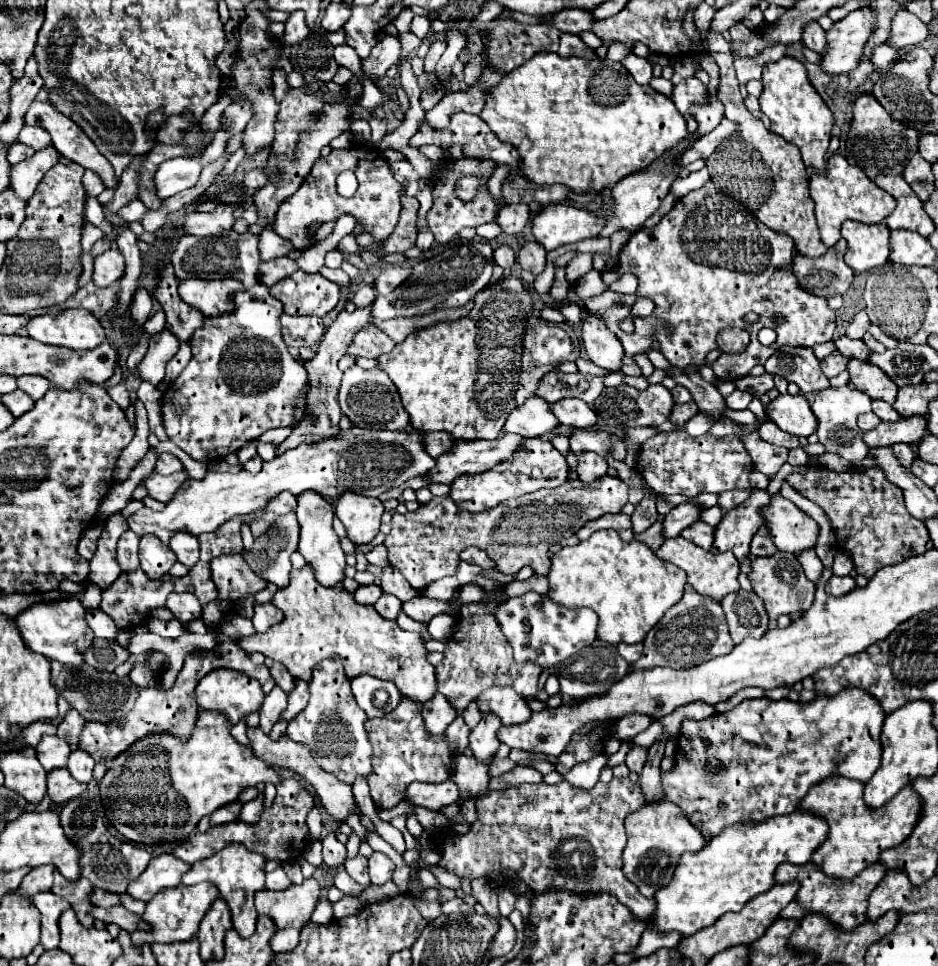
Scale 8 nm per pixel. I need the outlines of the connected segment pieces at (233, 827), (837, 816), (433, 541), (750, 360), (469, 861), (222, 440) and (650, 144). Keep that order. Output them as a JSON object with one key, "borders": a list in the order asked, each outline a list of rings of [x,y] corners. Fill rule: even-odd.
{"borders":[[[[283,779],[279,785],[277,785],[277,797],[273,801],[273,807],[271,809],[265,809],[263,815],[261,815],[261,821],[255,823],[255,825],[245,825],[243,821],[233,821],[233,823],[227,823],[227,825],[219,825],[217,829],[205,833],[205,835],[193,835],[189,837],[187,841],[183,841],[179,847],[173,849],[173,855],[185,863],[195,863],[199,859],[205,859],[205,857],[211,857],[213,851],[219,851],[223,849],[225,845],[237,841],[237,843],[243,843],[245,847],[265,855],[265,859],[279,859],[281,863],[283,861],[289,861],[289,859],[299,859],[307,847],[307,835],[309,835],[309,829],[307,829],[307,823],[305,823],[305,817],[307,817],[307,811],[315,805],[315,797],[311,795],[311,791],[297,779]]],[[[829,777],[809,789],[807,797],[799,803],[799,809],[825,819],[829,825],[829,835],[811,855],[811,863],[815,863],[825,875],[833,879],[853,879],[865,867],[875,863],[881,851],[907,839],[919,819],[921,803],[919,795],[907,785],[903,791],[899,791],[899,795],[895,795],[895,799],[891,799],[891,803],[879,811],[871,811],[863,803],[863,783],[845,777]]],[[[607,457],[607,463],[619,471],[623,481],[619,477],[605,475],[593,485],[565,483],[557,489],[541,489],[537,493],[509,499],[507,503],[483,513],[461,511],[449,497],[433,497],[429,503],[421,503],[417,511],[407,511],[405,515],[395,513],[393,527],[385,537],[389,563],[397,567],[415,589],[423,589],[445,575],[455,575],[460,563],[459,553],[471,545],[487,551],[505,575],[515,575],[525,565],[533,567],[535,573],[549,573],[551,561],[547,553],[549,547],[559,541],[559,535],[575,533],[585,521],[597,519],[605,513],[619,513],[627,503],[629,487],[641,489],[651,499],[657,497],[637,471],[613,457]]],[[[703,185],[701,189],[695,189],[687,193],[685,197],[677,199],[673,209],[651,229],[641,227],[627,245],[619,253],[619,263],[609,273],[633,273],[639,279],[637,293],[633,295],[621,295],[611,289],[603,291],[597,297],[585,299],[585,309],[597,313],[607,321],[607,327],[617,335],[621,341],[625,355],[633,357],[639,353],[647,353],[653,349],[653,341],[659,343],[659,351],[665,355],[665,359],[673,367],[687,367],[687,365],[701,365],[707,357],[707,353],[717,351],[717,333],[725,327],[741,327],[747,329],[751,335],[751,341],[743,353],[721,353],[717,361],[713,361],[713,371],[717,379],[721,381],[735,381],[745,377],[755,365],[763,365],[769,355],[775,353],[775,349],[783,345],[793,347],[813,347],[817,343],[825,343],[833,339],[835,331],[835,311],[827,307],[827,301],[823,297],[811,295],[807,291],[801,291],[795,275],[791,271],[791,257],[793,257],[795,245],[789,235],[783,235],[781,231],[771,231],[767,225],[763,225],[751,211],[747,211],[739,201],[731,199],[729,195],[721,193],[713,185]],[[639,297],[647,297],[655,303],[655,311],[649,317],[635,317],[633,319],[633,333],[625,333],[619,329],[619,323],[631,315],[631,307]],[[755,311],[761,319],[753,325],[743,323],[743,315]],[[773,315],[783,315],[785,321],[781,325],[773,323]],[[665,327],[671,327],[673,333],[667,335]],[[763,327],[771,327],[777,333],[777,341],[769,347],[761,345],[757,339],[757,331]]],[[[613,777],[611,783],[597,783],[595,787],[591,789],[581,789],[581,787],[575,787],[567,781],[561,781],[557,785],[547,785],[547,783],[539,783],[539,785],[519,785],[519,787],[507,787],[503,791],[489,791],[487,795],[481,795],[475,799],[475,807],[477,807],[477,819],[475,823],[469,825],[469,831],[467,833],[457,833],[453,829],[447,829],[447,831],[441,831],[441,837],[435,841],[435,847],[439,849],[439,855],[441,855],[441,861],[437,863],[439,867],[443,867],[445,871],[457,875],[457,877],[467,877],[467,879],[491,879],[491,883],[497,883],[499,887],[511,887],[513,883],[527,883],[527,887],[535,893],[539,891],[547,891],[547,887],[559,887],[559,891],[571,891],[575,895],[593,895],[593,893],[611,893],[615,895],[625,907],[629,907],[629,911],[639,917],[639,919],[649,919],[653,915],[653,909],[655,909],[655,901],[653,899],[647,899],[643,895],[639,895],[639,889],[629,881],[625,879],[623,871],[621,871],[621,853],[625,849],[625,827],[623,827],[623,821],[629,813],[633,813],[635,809],[643,807],[645,805],[645,797],[641,793],[641,787],[639,783],[633,783],[629,781],[629,777]]],[[[263,283],[235,293],[235,309],[227,315],[205,319],[191,337],[193,357],[181,375],[169,385],[161,399],[163,427],[171,441],[181,447],[195,461],[209,463],[241,449],[247,441],[277,427],[295,423],[295,407],[307,389],[307,369],[293,359],[281,337],[279,317],[283,303],[279,303]]],[[[537,53],[521,67],[505,73],[487,97],[479,117],[487,121],[501,141],[517,149],[527,179],[539,185],[563,183],[575,193],[595,193],[605,189],[605,185],[615,185],[625,175],[645,169],[663,151],[675,147],[689,135],[685,119],[675,111],[671,99],[635,83],[621,63],[609,59],[563,59],[555,53]]]]}

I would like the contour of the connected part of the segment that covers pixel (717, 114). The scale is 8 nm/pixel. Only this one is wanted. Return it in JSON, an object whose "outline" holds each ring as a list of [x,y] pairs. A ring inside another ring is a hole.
{"outline":[[[709,95],[709,105],[707,107],[699,107],[699,105],[693,105],[691,107],[691,113],[693,117],[699,121],[699,135],[705,135],[709,131],[713,131],[713,127],[723,119],[723,105],[717,97]]]}

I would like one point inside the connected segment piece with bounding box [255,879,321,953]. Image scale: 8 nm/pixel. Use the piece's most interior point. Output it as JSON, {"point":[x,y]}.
{"point":[290,909]}

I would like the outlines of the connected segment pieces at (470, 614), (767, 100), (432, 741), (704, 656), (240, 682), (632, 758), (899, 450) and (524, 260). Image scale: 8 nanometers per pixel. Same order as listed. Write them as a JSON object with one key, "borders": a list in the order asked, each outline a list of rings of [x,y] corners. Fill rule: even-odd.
{"borders":[[[[481,573],[475,583],[483,587],[485,597],[477,603],[467,603],[461,607],[453,639],[449,639],[449,647],[443,653],[445,661],[437,665],[437,691],[449,697],[459,713],[469,705],[469,701],[479,697],[481,689],[493,685],[509,685],[525,699],[531,699],[537,695],[537,681],[541,675],[535,663],[515,663],[511,655],[511,645],[507,643],[507,639],[503,639],[499,623],[495,623],[493,611],[505,599],[503,585],[485,573]]],[[[783,57],[775,63],[765,63],[761,81],[763,93],[759,97],[759,105],[761,111],[771,119],[771,131],[795,143],[801,149],[803,163],[807,165],[807,169],[823,173],[835,117],[821,99],[821,95],[815,91],[815,87],[811,85],[805,65],[795,57]]],[[[399,699],[399,707],[391,711],[391,715],[383,717],[389,719],[391,726],[391,739],[383,735],[383,744],[387,743],[387,749],[383,749],[371,757],[373,771],[369,775],[369,787],[371,797],[377,807],[381,809],[393,809],[399,801],[405,797],[405,789],[413,781],[423,783],[441,783],[451,777],[451,765],[455,759],[455,753],[449,749],[449,741],[445,735],[427,735],[423,717],[421,717],[421,703],[415,703],[415,699]]],[[[685,585],[683,599],[677,605],[673,605],[663,615],[663,619],[647,633],[643,645],[645,645],[643,655],[633,665],[633,669],[647,669],[647,667],[657,667],[657,665],[681,669],[681,667],[685,667],[683,655],[697,655],[697,665],[699,665],[717,655],[731,653],[733,641],[731,641],[721,605],[713,599],[697,595],[691,585]]],[[[231,669],[211,671],[197,685],[199,707],[225,713],[233,725],[243,715],[259,709],[263,697],[265,695],[257,679]]],[[[631,745],[627,757],[625,757],[625,763],[631,771],[635,773],[641,773],[643,765],[645,765],[645,759],[647,759],[647,749],[645,747],[639,747],[639,745]]],[[[893,445],[891,449],[893,449],[893,455],[897,457],[897,461],[899,461],[903,467],[907,467],[907,469],[909,469],[909,465],[917,459],[917,453],[915,453],[913,447],[909,447],[909,445]]],[[[531,241],[521,247],[521,251],[517,253],[517,261],[525,271],[529,271],[533,275],[541,275],[545,269],[545,263],[547,263],[547,251],[539,243]]]]}

